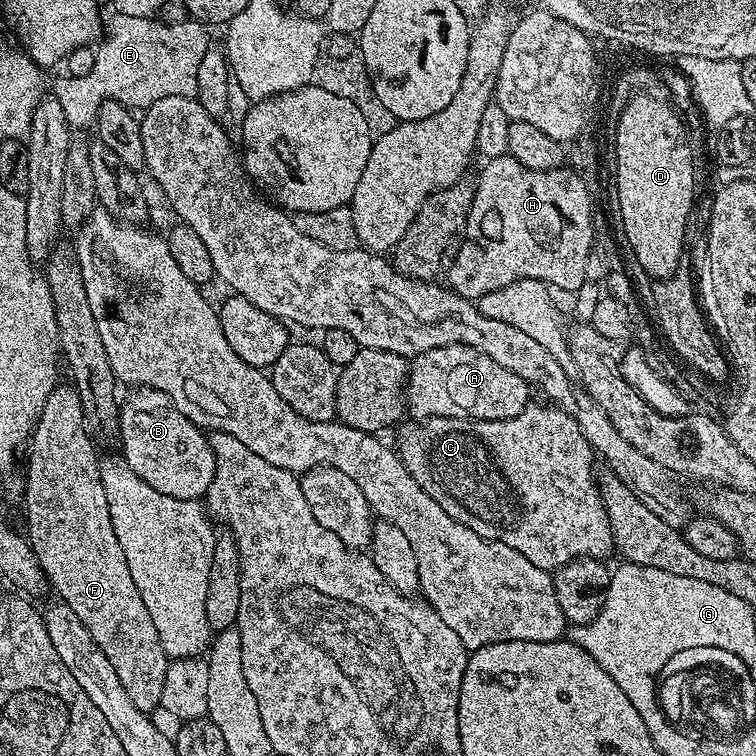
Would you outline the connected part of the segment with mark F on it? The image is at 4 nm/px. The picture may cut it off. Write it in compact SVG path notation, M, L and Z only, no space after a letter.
M59 383L51 392L30 437L28 472L26 471L24 476L25 492L22 497L28 522L26 535L53 593L59 595L57 597L61 603L70 606L86 626L94 642L98 642L102 654L110 658L110 666L114 666L118 679L122 681L126 695L134 701L134 706L152 714L160 708L163 682L170 658L162 650L162 642L158 642L158 630L147 613L146 604L142 602L138 588L134 586L126 556L121 543L118 542L118 536L114 534L110 508L102 485L102 462L100 457L98 458L97 445L85 422L81 399L78 398L73 385L65 384Z

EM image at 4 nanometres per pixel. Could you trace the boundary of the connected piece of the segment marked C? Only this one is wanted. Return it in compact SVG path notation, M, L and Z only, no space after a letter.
M529 395L522 402L522 406L514 410L514 415L505 420L463 420L453 416L430 416L427 420L416 420L411 423L400 432L400 444L398 443L400 460L406 466L406 470L410 470L414 482L418 482L418 486L422 486L422 490L426 490L426 494L430 494L430 498L434 498L434 502L438 502L438 506L442 506L442 510L446 510L446 514L454 518L454 522L462 522L462 526L474 530L474 534L482 538L497 540L513 550L518 550L522 558L530 558L530 562L534 562L538 570L549 574L562 573L568 567L575 567L578 563L592 563L607 569L611 569L612 564L621 563L622 557L616 544L609 511L602 497L600 476L598 471L596 472L598 455L592 448L589 437L585 435L583 425L580 425L575 409L569 402L567 404L556 396Z

